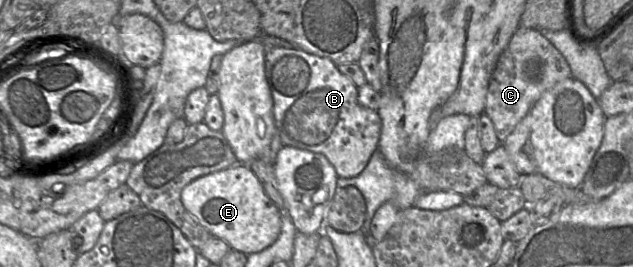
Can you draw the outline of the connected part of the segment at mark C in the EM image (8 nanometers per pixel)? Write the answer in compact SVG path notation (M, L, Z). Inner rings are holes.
M518 28L497 62L486 96L484 113L492 120L500 143L513 132L544 91L569 77L569 64L540 31Z

